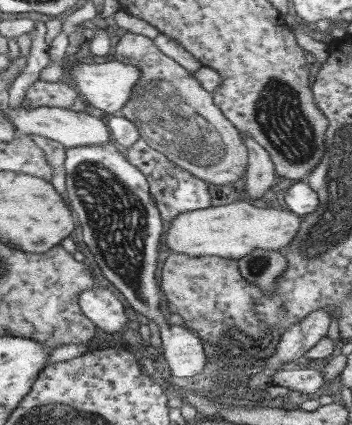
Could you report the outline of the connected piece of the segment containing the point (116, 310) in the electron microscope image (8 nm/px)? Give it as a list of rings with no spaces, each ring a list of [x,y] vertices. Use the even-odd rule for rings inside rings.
[[[99,286],[88,289],[80,295],[80,306],[84,314],[107,333],[115,333],[128,328],[125,305],[109,291]]]

